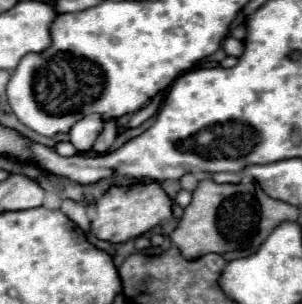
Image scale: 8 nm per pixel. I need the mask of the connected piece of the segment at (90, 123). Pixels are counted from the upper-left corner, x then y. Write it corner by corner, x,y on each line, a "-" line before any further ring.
89,115
83,117
81,121
77,121
77,125
73,125
73,129
69,131
69,141
75,145
77,151
89,151
93,141
97,139
97,135
101,133
101,129
105,127
107,119
97,117
97,115

